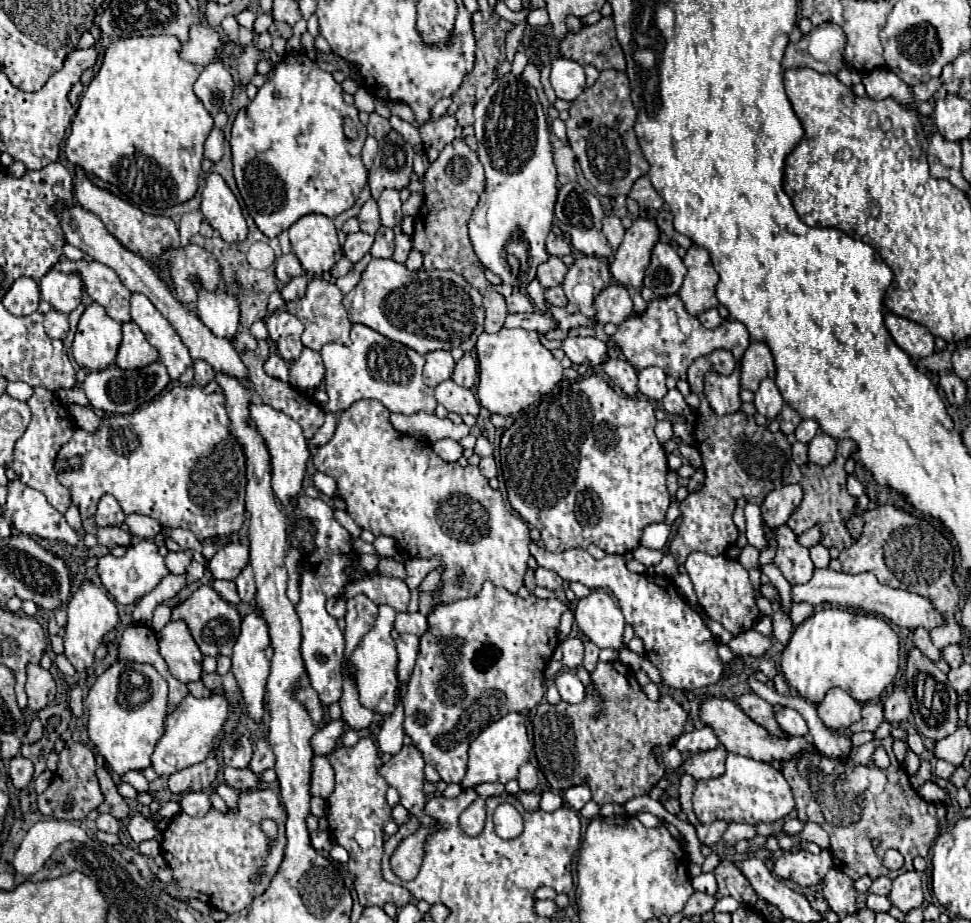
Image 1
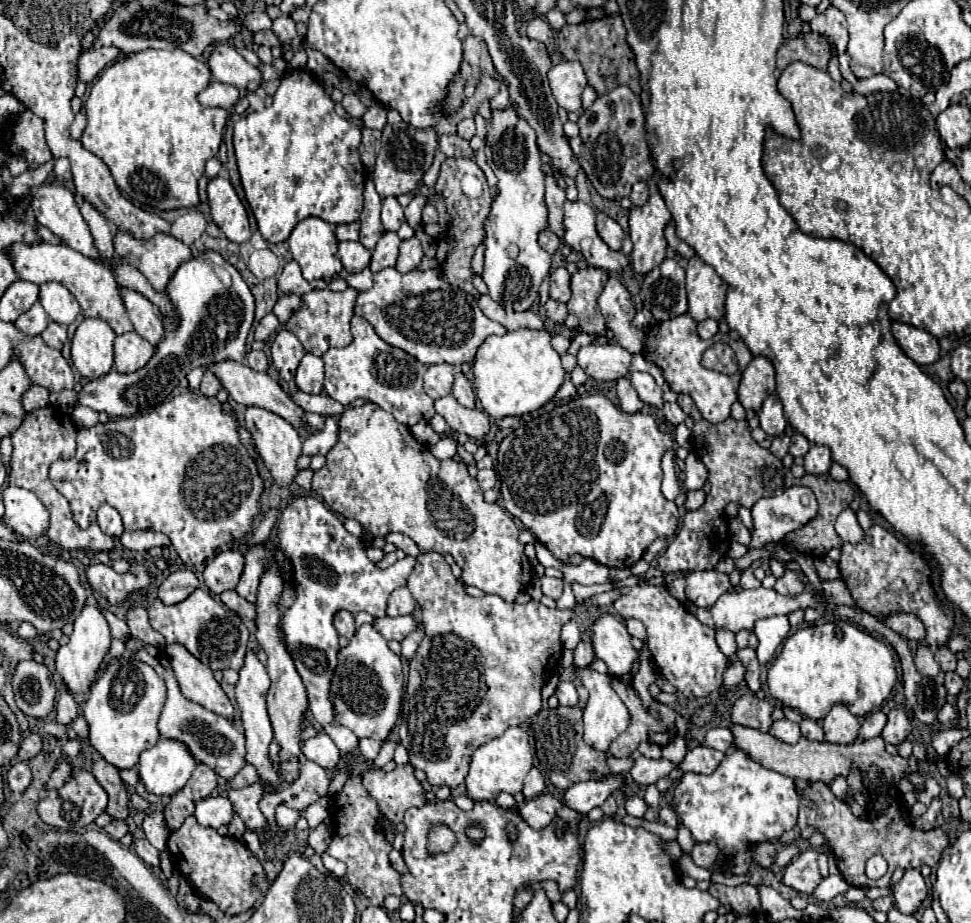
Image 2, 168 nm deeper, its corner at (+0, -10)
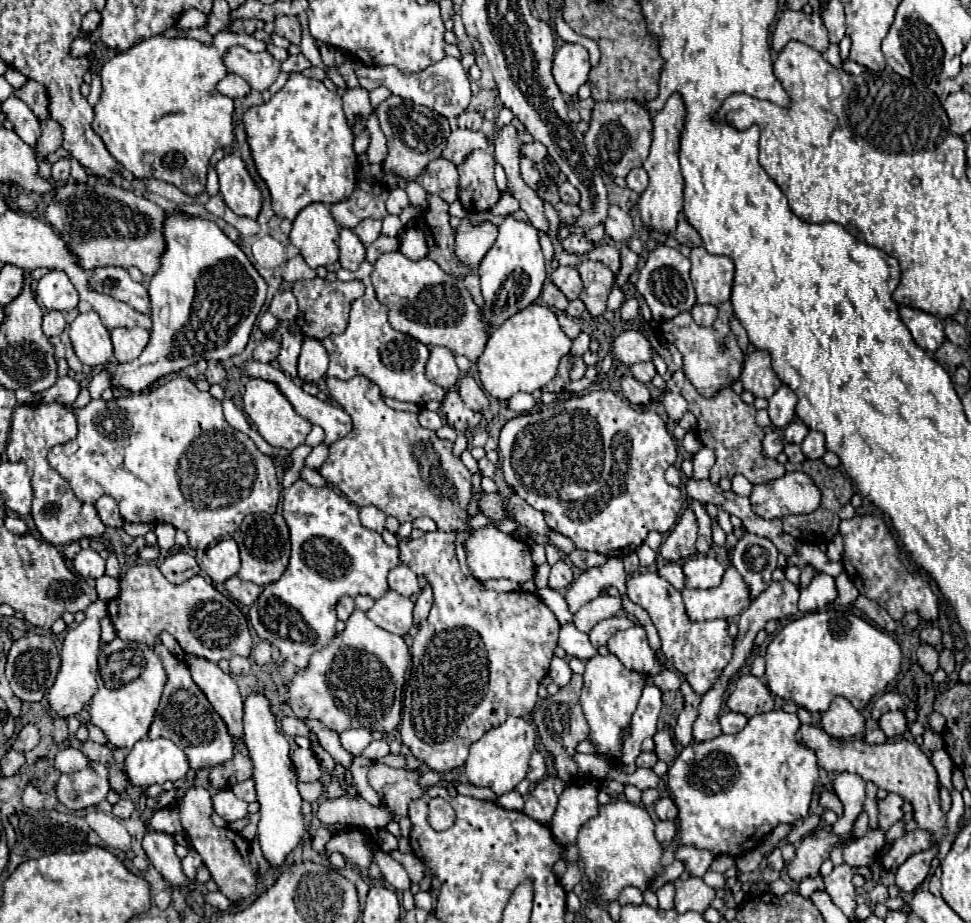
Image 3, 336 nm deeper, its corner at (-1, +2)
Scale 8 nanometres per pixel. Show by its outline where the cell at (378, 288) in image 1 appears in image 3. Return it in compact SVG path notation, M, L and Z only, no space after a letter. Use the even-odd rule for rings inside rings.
M400 252L382 254L374 264L372 286L376 298L388 308L388 322L394 330L404 332L430 348L450 348L470 362L476 362L482 354L492 326L482 318L482 310L472 302L462 280L446 274L428 256L422 260L408 260Z

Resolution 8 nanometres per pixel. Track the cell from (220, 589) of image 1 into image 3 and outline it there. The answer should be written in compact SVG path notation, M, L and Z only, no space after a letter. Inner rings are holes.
M238 576L228 578L224 582L224 588L228 590L228 594L234 600L238 600L246 606L252 606L258 600L258 596L264 592L264 586L258 586L258 584L252 584L252 582L242 582Z

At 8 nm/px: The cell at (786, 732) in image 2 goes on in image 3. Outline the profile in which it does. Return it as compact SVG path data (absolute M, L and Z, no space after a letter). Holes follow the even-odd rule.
M772 710L752 716L738 734L722 734L704 744L688 744L668 770L668 788L674 804L678 806L680 842L706 848L714 856L742 856L754 850L762 836L772 832L778 824L794 824L796 820L808 816L808 806L818 780L818 764L812 750L796 744L798 728L800 720L796 714Z

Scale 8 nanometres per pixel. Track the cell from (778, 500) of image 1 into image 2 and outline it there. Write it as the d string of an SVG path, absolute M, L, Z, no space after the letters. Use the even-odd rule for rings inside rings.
M791 486L787 488L781 496L771 496L771 498L761 498L753 508L753 540L749 544L749 548L761 548L761 544L767 542L781 542L785 534L801 528L803 524L807 524L807 520L813 520L817 516L817 500L815 494L805 488L805 486Z

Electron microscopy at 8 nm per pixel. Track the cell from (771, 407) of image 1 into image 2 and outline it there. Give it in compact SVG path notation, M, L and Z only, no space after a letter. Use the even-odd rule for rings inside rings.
M769 396L763 402L763 406L759 410L759 418L761 418L761 428L769 436L779 436L787 428L787 420L785 420L785 414L783 414L783 404L777 396Z

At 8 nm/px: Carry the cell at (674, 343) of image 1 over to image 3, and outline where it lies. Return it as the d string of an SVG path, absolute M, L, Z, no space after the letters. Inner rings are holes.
M726 302L726 304L718 306L718 320L710 328L698 326L692 320L690 312L682 312L678 316L674 316L672 320L666 320L666 322L660 324L660 336L668 344L674 344L678 348L678 352L682 354L682 370L684 370L686 378L692 382L692 386L704 398L718 396L720 390L732 386L740 378L740 372L742 372L744 354L742 354L742 350L740 350L740 346L736 342L734 332L728 326L728 318L732 314L734 314L732 306L730 306L730 302ZM722 340L726 340L726 348L720 346Z

